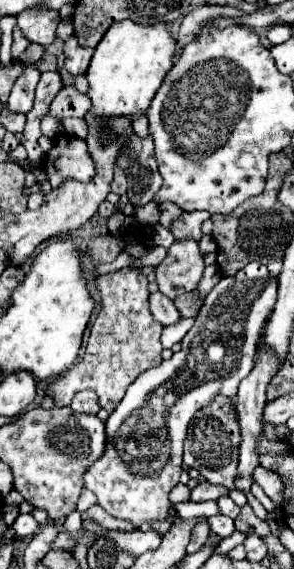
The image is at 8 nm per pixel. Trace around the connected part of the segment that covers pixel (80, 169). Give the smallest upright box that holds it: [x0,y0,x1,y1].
[43,135,95,189]

